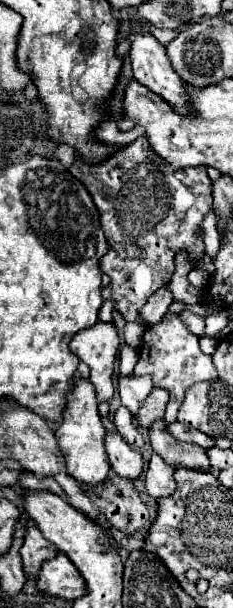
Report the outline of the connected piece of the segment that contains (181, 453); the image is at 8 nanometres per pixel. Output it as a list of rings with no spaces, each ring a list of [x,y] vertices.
[[[153,422],[149,426],[151,430],[151,448],[169,464],[175,468],[193,468],[193,470],[209,470],[211,462],[207,456],[207,450],[201,450],[201,446],[183,444],[177,442],[173,436],[165,432],[165,422]]]

